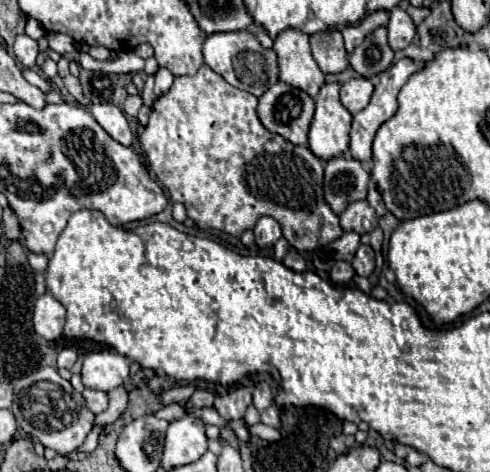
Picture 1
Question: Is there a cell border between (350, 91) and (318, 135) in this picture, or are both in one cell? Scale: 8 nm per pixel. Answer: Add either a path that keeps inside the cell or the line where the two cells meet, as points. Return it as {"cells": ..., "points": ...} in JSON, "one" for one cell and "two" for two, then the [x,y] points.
{"cells":"two","points":[[342,85],[340,91],[340,99],[343,103],[343,106],[345,106],[345,108],[347,108],[347,110],[349,110],[349,112],[352,115]]}

